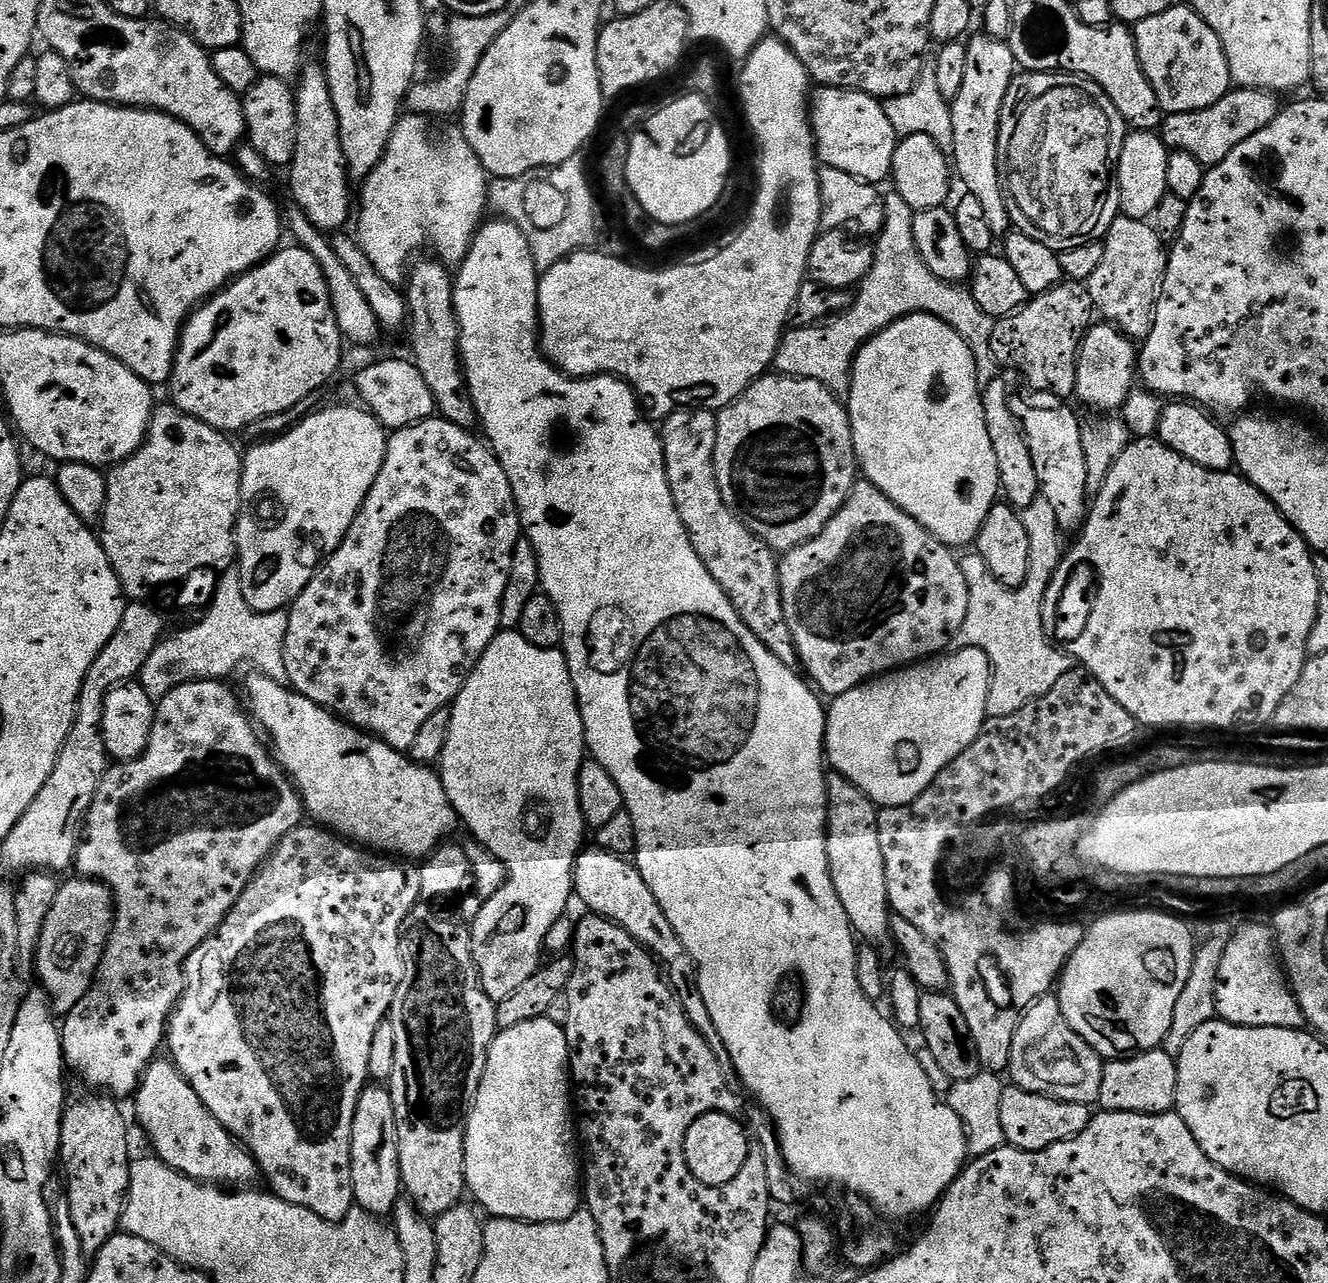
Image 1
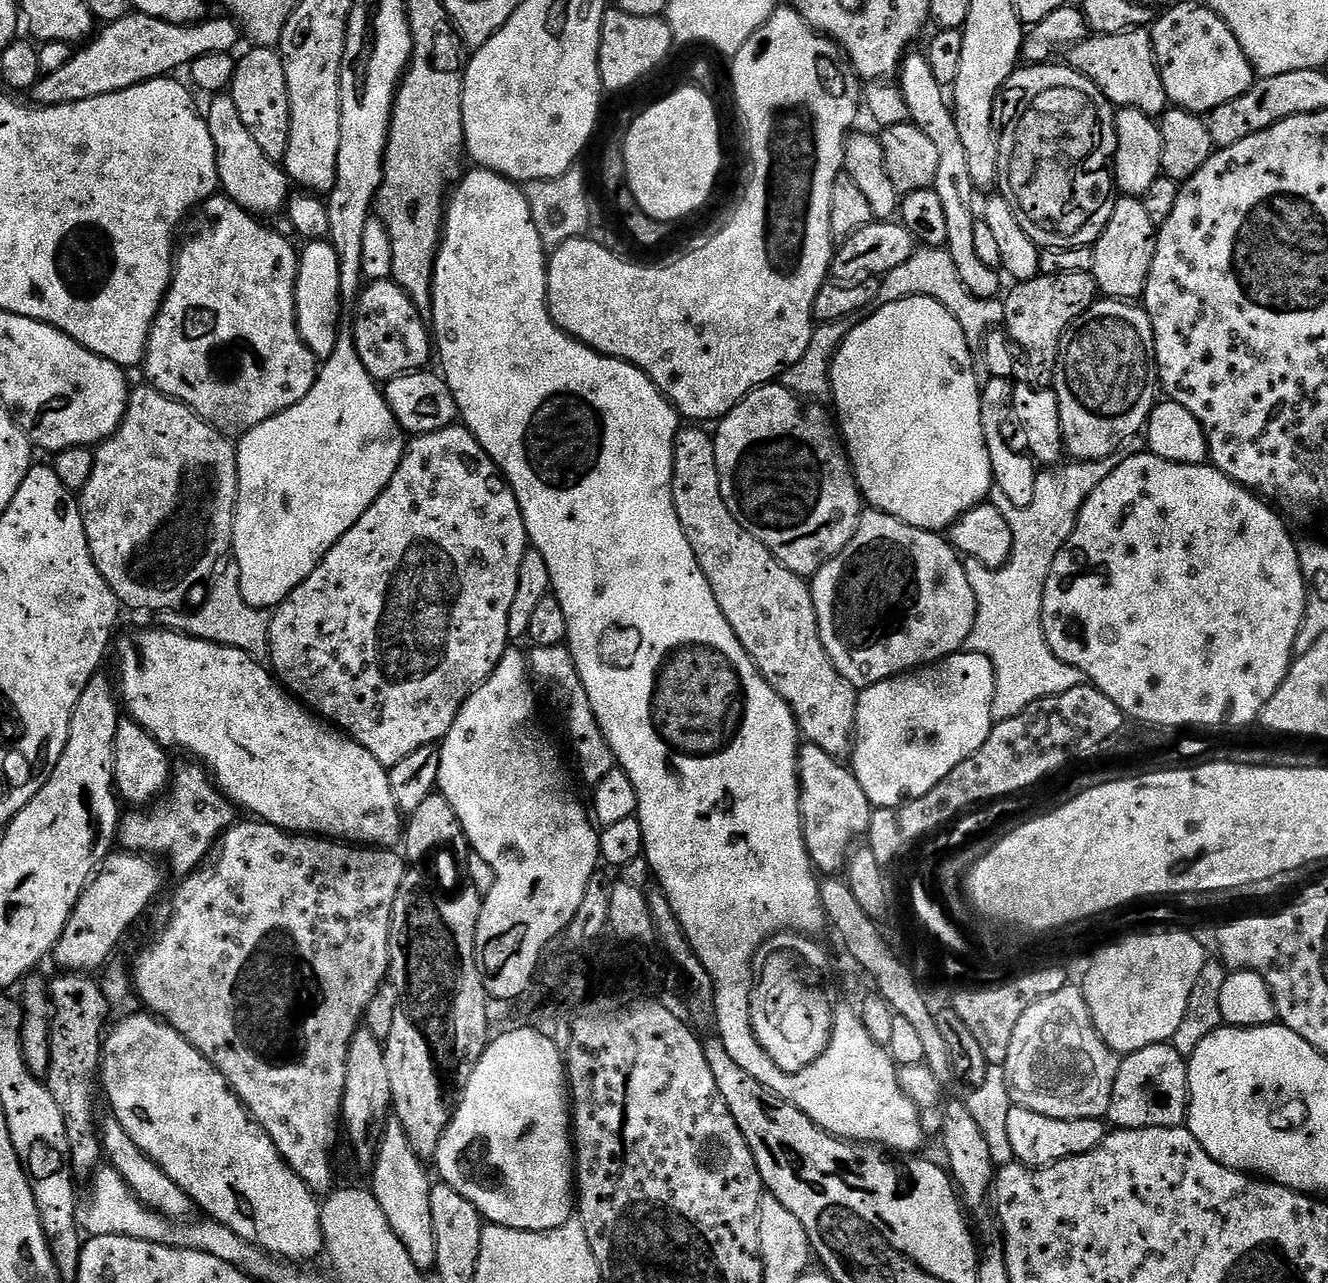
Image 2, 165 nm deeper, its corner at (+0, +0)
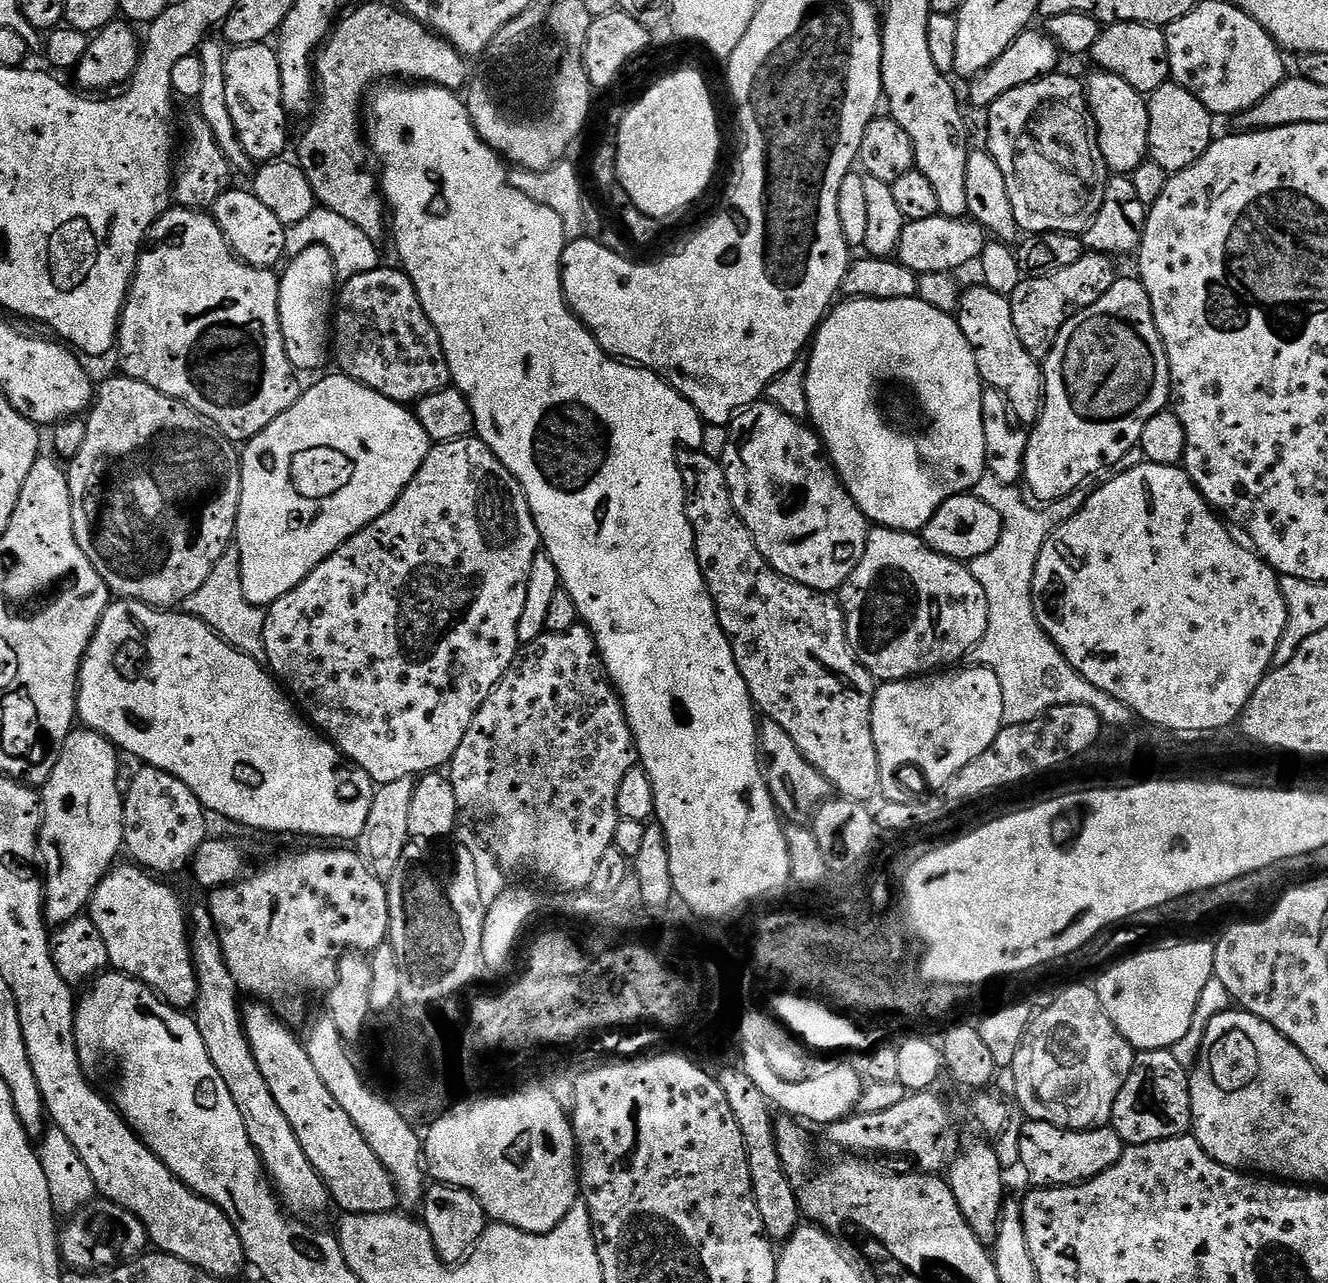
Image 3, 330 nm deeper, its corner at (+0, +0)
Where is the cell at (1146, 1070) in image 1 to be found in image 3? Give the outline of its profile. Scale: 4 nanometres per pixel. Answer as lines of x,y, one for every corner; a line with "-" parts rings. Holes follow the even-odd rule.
1171,1050
1140,1052
1130,1078
1114,1102
1110,1127
1123,1138
1125,1145
1149,1144
1192,1132
1190,1072
1179,1064

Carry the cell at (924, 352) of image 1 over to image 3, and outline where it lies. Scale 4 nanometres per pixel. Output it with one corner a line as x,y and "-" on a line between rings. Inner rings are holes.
919,298
894,301
849,299
843,303
837,303
829,311
816,329
816,335
810,344
812,356
807,357
806,376
806,396
810,402
808,420
824,441
829,460
864,517
873,525
882,528
919,533
930,522
930,518
934,518
942,502
946,502
951,496
971,493
977,482
986,475
986,430
982,426
982,398
986,385
978,374
974,350
970,342
966,342
966,334
962,334
959,319
955,315
938,310

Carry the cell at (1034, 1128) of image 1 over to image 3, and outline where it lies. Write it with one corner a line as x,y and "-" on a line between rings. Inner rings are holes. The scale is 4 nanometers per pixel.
1028,1120
1021,1126
1021,1154
1019,1167
1028,1171
1031,1182
1038,1188
1054,1188
1084,1181
1110,1170
1122,1158
1126,1145
1110,1126
1090,1128
1086,1132
1072,1132
1050,1122

